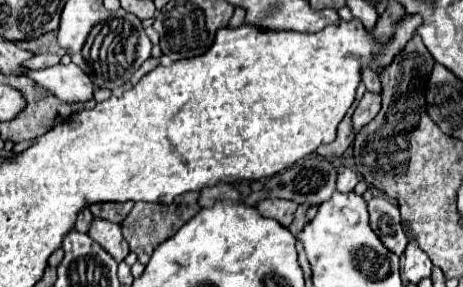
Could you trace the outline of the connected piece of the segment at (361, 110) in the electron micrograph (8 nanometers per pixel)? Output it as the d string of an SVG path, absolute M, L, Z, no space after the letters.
M364 93L364 97L360 99L354 115L352 115L352 129L354 133L358 133L364 125L368 125L376 113L380 111L380 95L374 95L374 93Z

